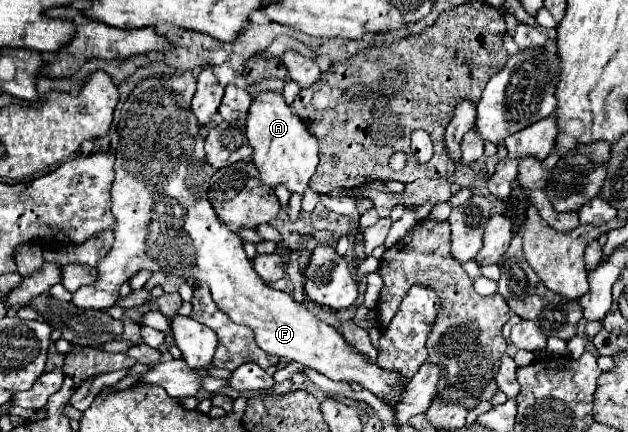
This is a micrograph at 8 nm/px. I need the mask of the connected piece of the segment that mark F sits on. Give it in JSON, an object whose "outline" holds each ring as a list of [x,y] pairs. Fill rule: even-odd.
{"outline":[[[173,72],[173,74],[153,74],[143,78],[127,96],[121,118],[117,124],[119,130],[119,146],[117,146],[117,160],[115,160],[115,180],[111,188],[111,212],[117,218],[115,226],[115,244],[111,252],[97,264],[99,280],[91,286],[83,286],[73,294],[73,302],[77,308],[91,310],[91,308],[109,308],[119,300],[119,286],[135,276],[139,270],[163,270],[165,274],[183,276],[185,280],[193,280],[195,286],[207,284],[213,296],[213,302],[225,312],[235,324],[249,326],[255,332],[255,342],[261,350],[271,356],[283,360],[295,360],[305,364],[319,374],[335,382],[347,384],[361,384],[365,390],[373,392],[385,406],[397,410],[399,398],[407,388],[407,380],[391,370],[383,370],[377,362],[369,362],[365,354],[355,350],[345,342],[339,330],[329,326],[323,320],[317,320],[303,304],[295,302],[291,294],[281,292],[265,284],[259,274],[255,274],[251,260],[243,250],[241,238],[227,230],[219,216],[215,214],[207,190],[207,180],[213,178],[215,170],[205,158],[205,138],[201,136],[201,128],[195,114],[191,112],[191,100],[195,96],[195,74],[189,72]]]}

